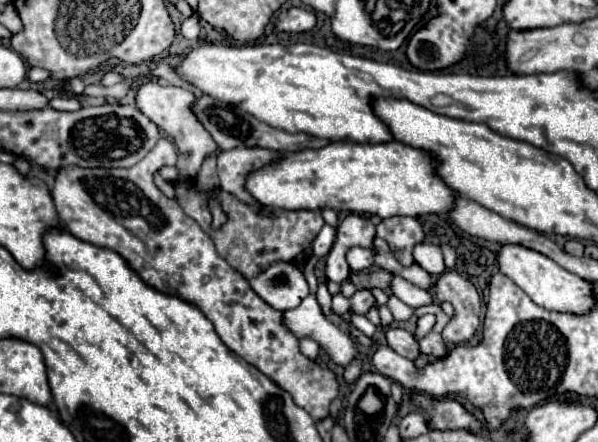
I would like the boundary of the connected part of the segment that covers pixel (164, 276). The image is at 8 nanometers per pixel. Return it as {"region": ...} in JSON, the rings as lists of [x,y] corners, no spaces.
{"region":[[[161,139],[137,165],[129,169],[85,169],[79,165],[61,167],[53,185],[53,201],[63,227],[81,241],[113,249],[153,289],[195,305],[215,325],[217,335],[235,355],[257,367],[263,375],[267,375],[273,383],[287,391],[293,397],[295,405],[305,409],[315,423],[323,421],[325,417],[329,417],[331,401],[339,395],[339,383],[333,371],[319,367],[317,361],[307,359],[299,351],[299,339],[285,325],[283,311],[269,307],[249,287],[249,283],[245,283],[245,277],[217,255],[211,237],[201,231],[201,227],[191,217],[183,213],[181,205],[159,191],[153,181],[153,173],[157,173],[165,165],[175,165],[175,161],[175,143]]]}

